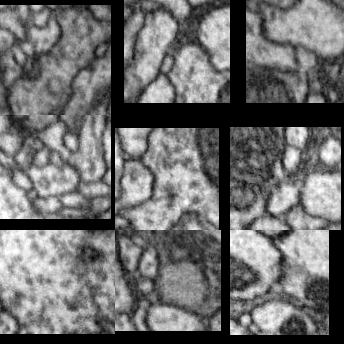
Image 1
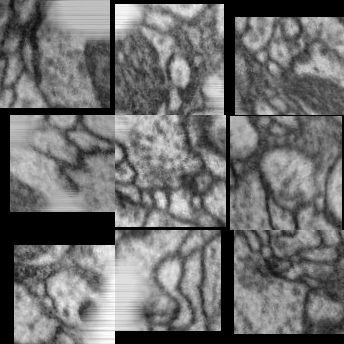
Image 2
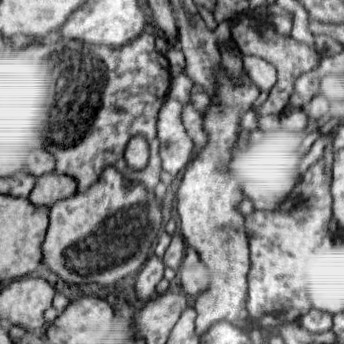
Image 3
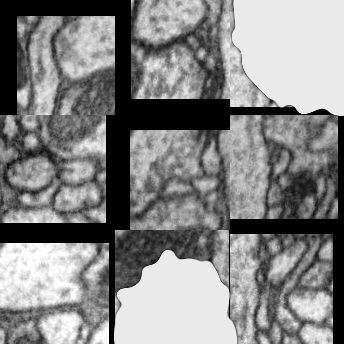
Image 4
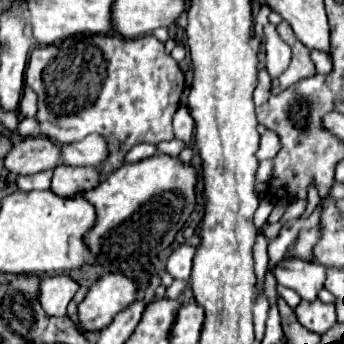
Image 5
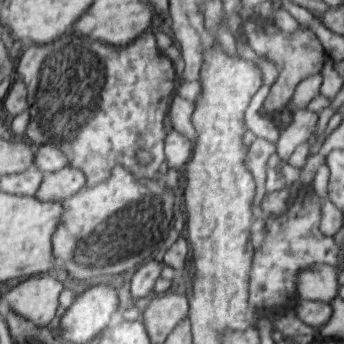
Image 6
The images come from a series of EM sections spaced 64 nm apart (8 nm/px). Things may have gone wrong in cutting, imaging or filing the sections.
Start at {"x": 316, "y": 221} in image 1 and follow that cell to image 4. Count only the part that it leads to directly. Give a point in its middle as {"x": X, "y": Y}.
{"x": 44, "y": 198}

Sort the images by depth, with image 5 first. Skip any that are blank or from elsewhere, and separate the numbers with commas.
5, 4, 6, 3, 2, 1

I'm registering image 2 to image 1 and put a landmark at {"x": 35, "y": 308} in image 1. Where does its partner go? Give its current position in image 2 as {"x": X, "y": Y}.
{"x": 152, "y": 155}

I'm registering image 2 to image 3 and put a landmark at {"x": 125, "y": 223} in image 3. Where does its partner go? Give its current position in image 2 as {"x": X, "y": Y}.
{"x": 310, "y": 86}

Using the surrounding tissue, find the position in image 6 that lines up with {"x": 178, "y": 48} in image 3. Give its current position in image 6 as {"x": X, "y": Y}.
{"x": 178, "y": 45}

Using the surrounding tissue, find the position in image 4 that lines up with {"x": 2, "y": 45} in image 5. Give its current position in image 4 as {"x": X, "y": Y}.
{"x": 34, "y": 83}

